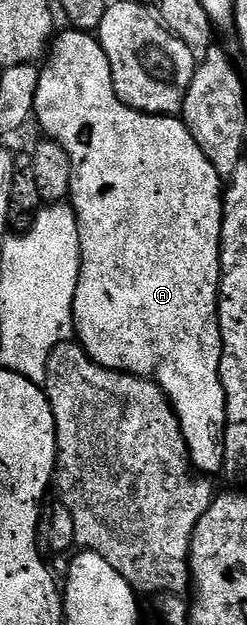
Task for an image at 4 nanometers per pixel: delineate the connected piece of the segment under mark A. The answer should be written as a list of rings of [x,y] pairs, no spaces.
[[[69,28],[53,38],[39,75],[39,87],[35,95],[33,116],[38,119],[42,129],[50,129],[49,140],[56,141],[67,152],[72,163],[72,183],[70,184],[69,204],[78,221],[80,235],[80,275],[74,296],[74,331],[77,344],[85,349],[87,355],[105,369],[117,369],[120,373],[131,373],[133,377],[144,377],[155,381],[170,401],[170,406],[178,417],[186,446],[190,448],[190,463],[202,475],[223,472],[224,439],[226,438],[226,396],[220,379],[220,355],[222,336],[218,326],[218,288],[222,282],[220,271],[220,243],[222,242],[222,194],[223,178],[219,177],[216,167],[200,151],[196,139],[189,133],[181,116],[155,115],[130,109],[116,95],[112,83],[112,67],[104,47],[94,33],[83,33],[81,29]]]

